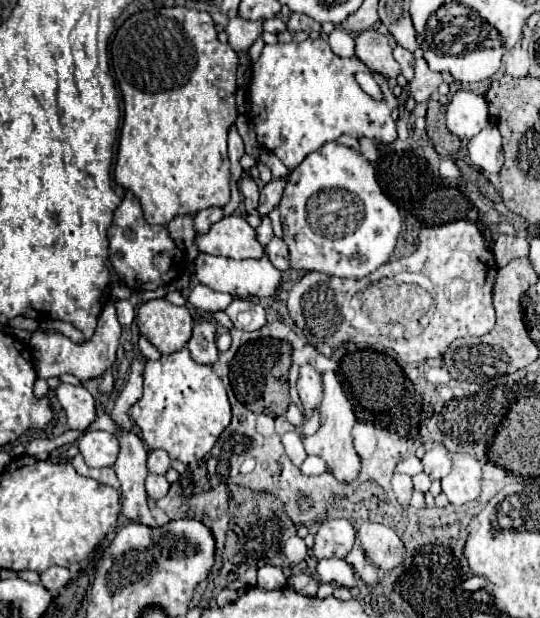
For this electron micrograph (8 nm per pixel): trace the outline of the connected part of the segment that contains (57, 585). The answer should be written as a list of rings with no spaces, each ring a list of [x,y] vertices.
[[[50,567],[48,571],[44,571],[40,575],[40,585],[46,587],[48,591],[52,591],[52,593],[60,591],[62,587],[66,587],[68,581],[70,581],[70,573],[64,567]]]

